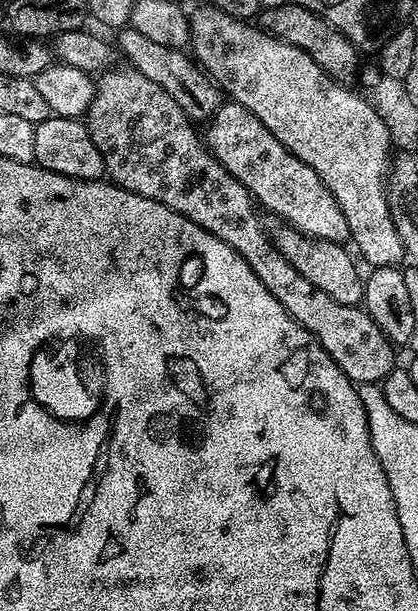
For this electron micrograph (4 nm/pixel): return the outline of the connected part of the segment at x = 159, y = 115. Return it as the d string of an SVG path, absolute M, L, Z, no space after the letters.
M128 64L120 65L108 68L98 75L93 104L89 104L85 115L89 136L93 136L97 152L101 152L106 177L137 196L145 196L149 200L157 200L157 204L165 204L165 208L173 208L173 212L193 220L193 224L205 228L205 232L229 244L229 248L233 248L233 252L237 252L237 256L241 256L241 260L245 260L245 264L253 268L253 276L257 276L257 280L261 280L261 284L269 288L273 300L277 300L277 304L281 304L281 308L285 308L285 312L289 312L289 316L297 320L301 328L305 328L318 340L323 351L335 361L337 368L341 368L341 372L345 372L348 380L356 384L382 383L383 378L396 369L397 362L396 347L383 335L381 328L377 328L377 324L362 305L337 304L333 296L325 296L321 288L309 284L309 280L305 280L305 276L301 276L301 272L297 272L297 268L293 268L293 264L289 264L289 260L285 260L285 256L277 252L268 227L263 227L263 222L259 219L260 211L255 199L245 188L245 184L237 181L214 158L200 131L199 134L195 131L196 123L188 118L181 104L177 104L177 100L173 100L169 92L153 84L149 76L141 76L141 72Z

